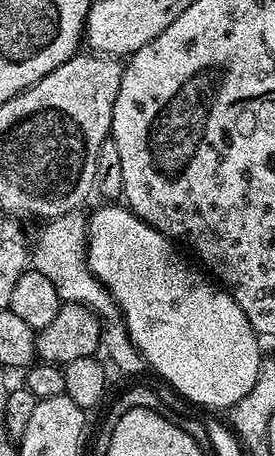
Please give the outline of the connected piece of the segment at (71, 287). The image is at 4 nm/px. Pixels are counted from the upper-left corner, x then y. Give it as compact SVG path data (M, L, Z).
M82 209L70 210L56 218L48 218L42 223L39 235L35 238L35 247L29 250L29 262L34 270L41 272L57 288L60 303L76 302L89 308L99 317L99 326L103 330L102 345L107 346L107 354L111 357L110 365L124 370L127 374L135 374L141 367L139 349L133 345L127 334L127 326L123 322L123 314L119 306L112 300L111 293L95 279L95 274L87 267L85 251L87 248L88 215Z

